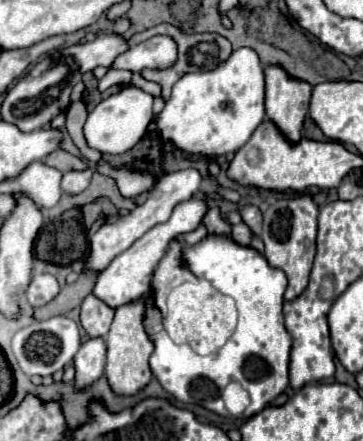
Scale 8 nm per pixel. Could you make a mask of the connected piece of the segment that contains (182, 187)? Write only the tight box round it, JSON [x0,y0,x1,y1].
[85,168,201,270]

